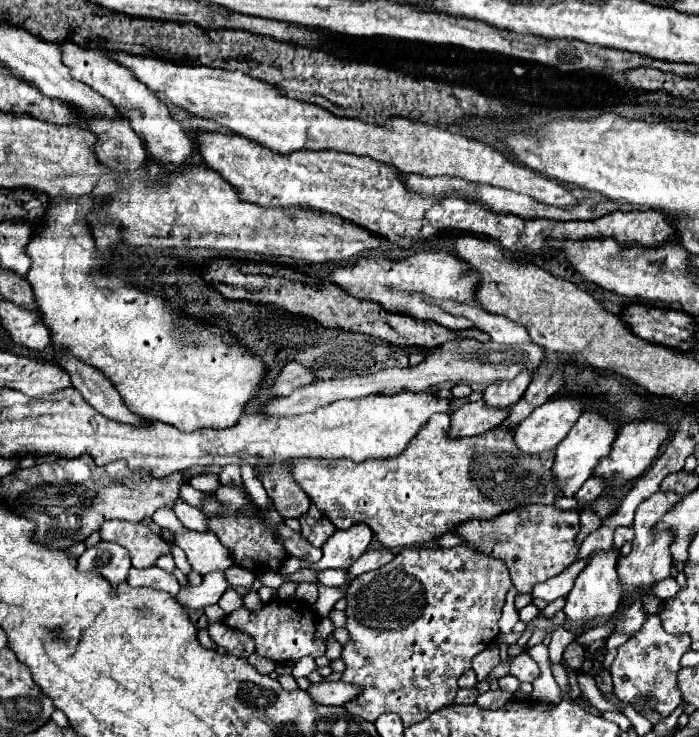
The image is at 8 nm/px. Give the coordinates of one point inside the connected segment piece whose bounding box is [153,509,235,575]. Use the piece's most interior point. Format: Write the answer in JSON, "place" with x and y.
{"place":[205,553]}

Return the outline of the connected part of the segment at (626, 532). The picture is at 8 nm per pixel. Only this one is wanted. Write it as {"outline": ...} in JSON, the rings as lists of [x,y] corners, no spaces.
{"outline":[[[617,527],[615,529],[615,547],[621,549],[623,543],[633,539],[633,527]]]}

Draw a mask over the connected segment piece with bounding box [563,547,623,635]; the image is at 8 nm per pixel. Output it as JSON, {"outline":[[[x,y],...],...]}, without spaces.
{"outline":[[[615,547],[609,549],[609,551],[595,551],[591,555],[589,565],[575,579],[575,585],[573,585],[571,593],[567,595],[567,605],[563,609],[565,615],[567,615],[567,621],[571,625],[579,627],[579,631],[575,631],[575,635],[581,635],[587,629],[595,627],[595,621],[599,617],[609,617],[609,615],[613,615],[617,611],[617,607],[621,603],[621,593],[623,593],[621,581],[619,581],[617,569],[615,569],[617,555],[619,555],[619,551]]]}

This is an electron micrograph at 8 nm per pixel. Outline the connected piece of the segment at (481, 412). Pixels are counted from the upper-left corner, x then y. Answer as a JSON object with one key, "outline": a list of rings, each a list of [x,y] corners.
{"outline":[[[485,401],[465,403],[451,415],[451,437],[467,437],[467,435],[481,435],[505,421],[509,409],[489,409]]]}

